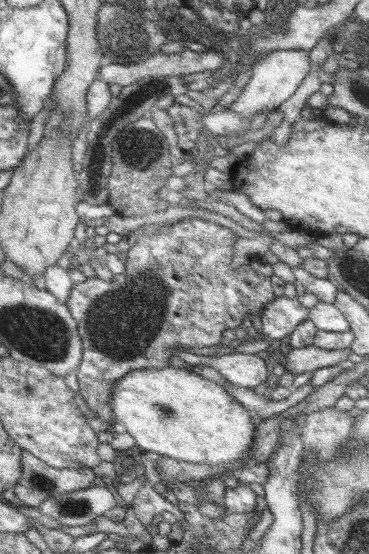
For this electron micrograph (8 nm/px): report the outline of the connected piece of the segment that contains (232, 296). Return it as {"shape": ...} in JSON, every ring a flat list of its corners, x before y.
{"shape":[[188,218,188,220,182,220,179,224,171,225,170,228,163,228,150,234,139,235,138,242,136,242,135,246,129,248,124,247,127,252,127,262,125,265,126,270,123,274,113,275,112,280,108,282,97,276,86,277,84,282,75,283,72,286,70,297,66,301,66,307,68,307,71,316,76,320,77,330,83,343,82,360,74,373,78,378,80,395,85,399,88,409,94,413,95,417,101,419,107,427,112,428,111,435,114,435,114,432,119,429,118,423,115,423,114,414,110,405,111,395,113,395,113,389,118,379,122,379,131,371,138,371,139,369,162,369,168,367,170,366,169,362,174,351,182,352,186,351,187,348,204,348,222,343,223,339,232,335,233,331,240,326,246,315,250,314,253,318,256,312,262,311,262,308,267,303,270,303,276,298,269,277,256,272,249,265,240,266,237,270,232,270,230,263,233,257,233,245,236,241,234,235,236,234,226,227,218,226,214,223,203,221,202,219]]}

